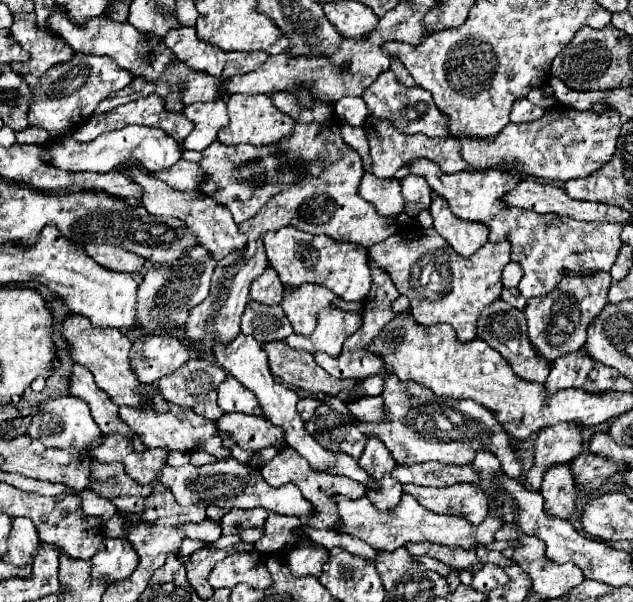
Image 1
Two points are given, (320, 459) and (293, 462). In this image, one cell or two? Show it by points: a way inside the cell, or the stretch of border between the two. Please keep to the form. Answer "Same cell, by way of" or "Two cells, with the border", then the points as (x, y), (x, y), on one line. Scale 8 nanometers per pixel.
Two cells, with the border (284, 445), (293, 448), (300, 456), (308, 460), (312, 468), (320, 472), (347, 476), (367, 487)

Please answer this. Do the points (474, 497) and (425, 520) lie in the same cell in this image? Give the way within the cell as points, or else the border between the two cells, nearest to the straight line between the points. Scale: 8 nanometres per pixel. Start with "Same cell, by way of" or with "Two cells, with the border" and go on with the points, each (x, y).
Two cells, with the border (403, 493), (414, 496), (428, 510), (437, 513), (462, 515), (475, 525), (483, 523), (489, 509)

